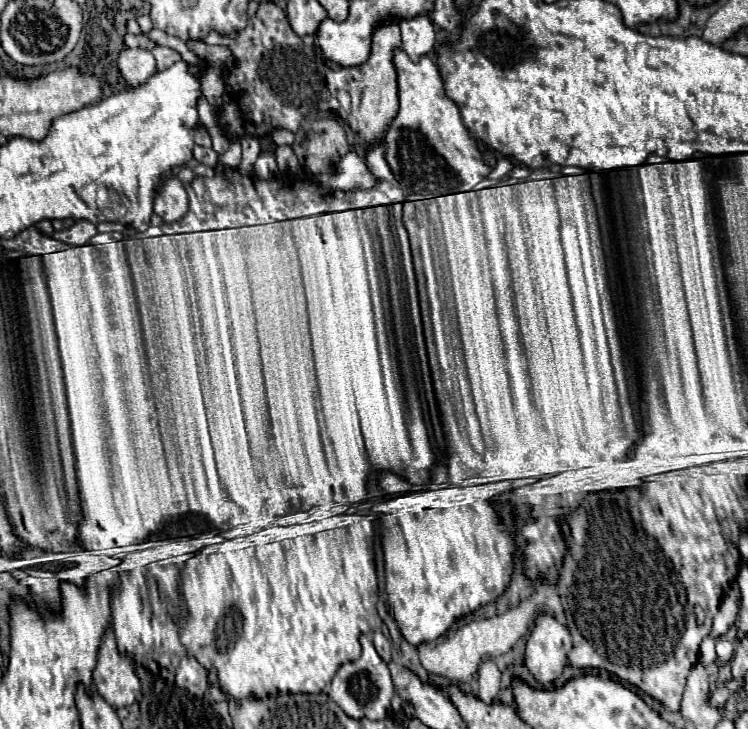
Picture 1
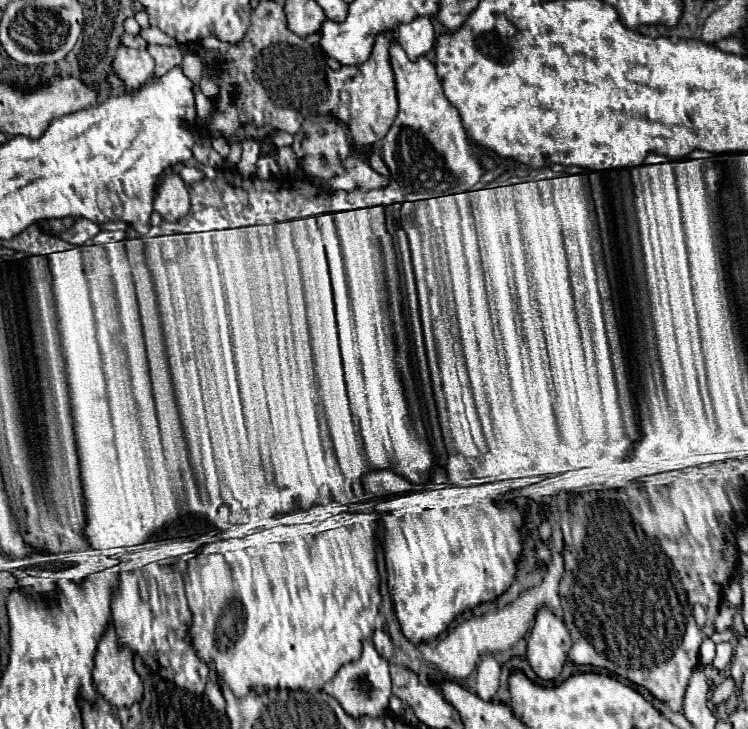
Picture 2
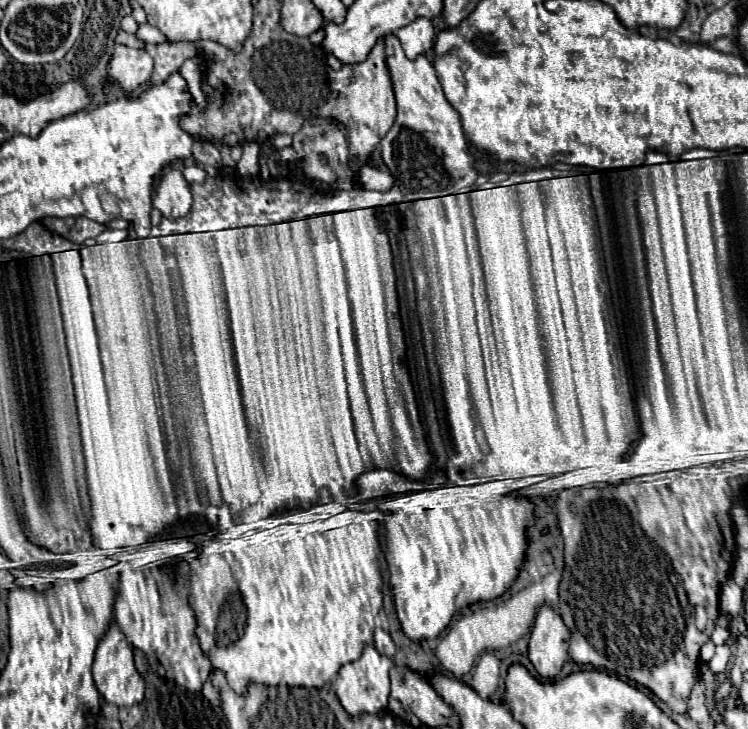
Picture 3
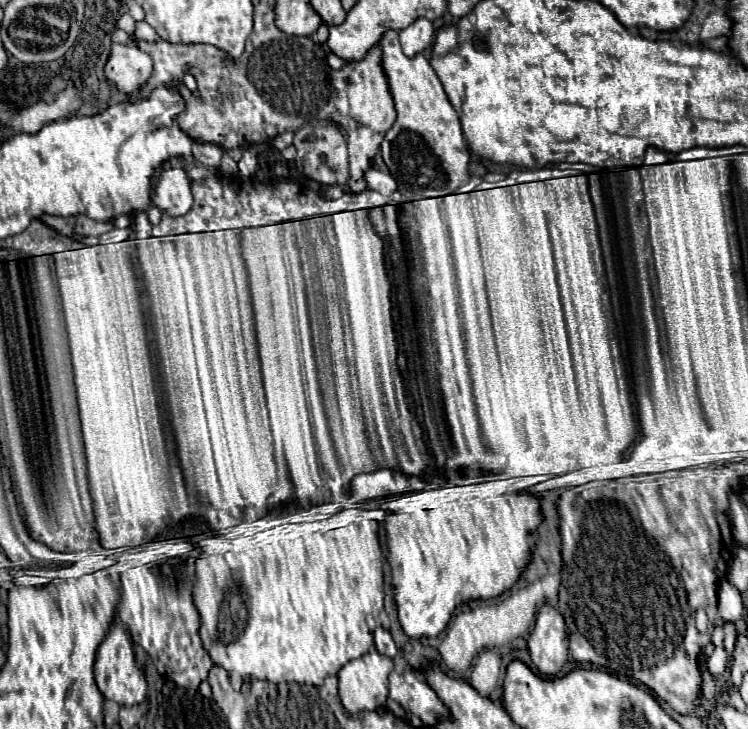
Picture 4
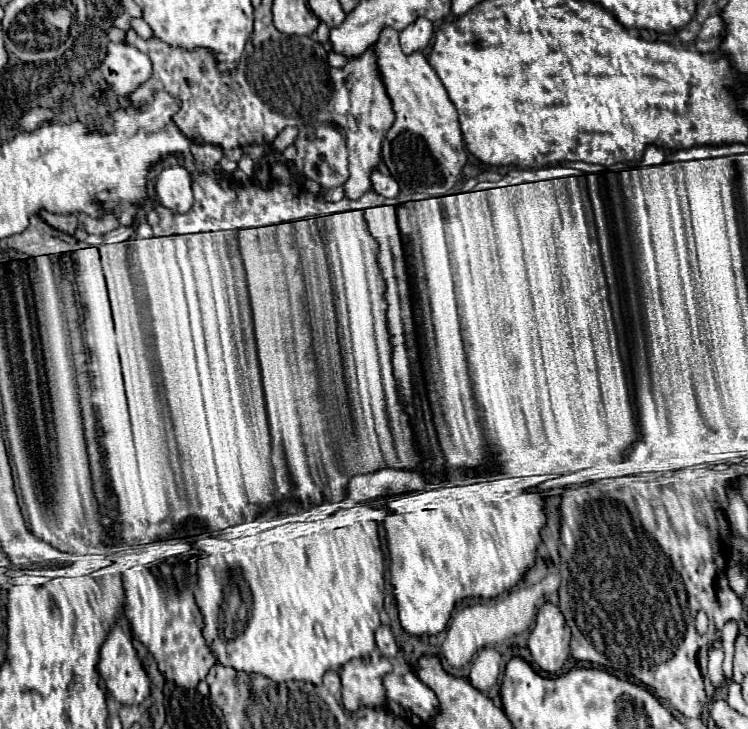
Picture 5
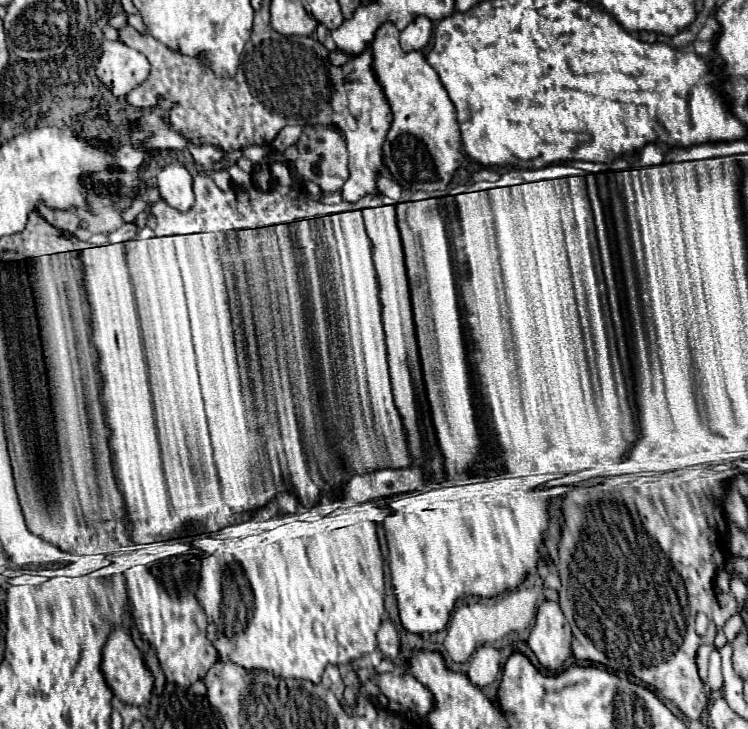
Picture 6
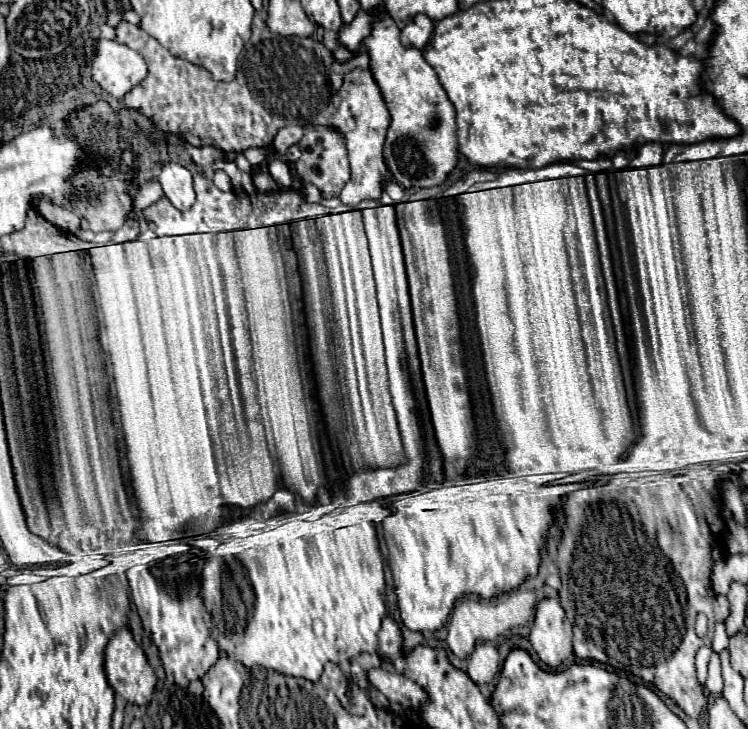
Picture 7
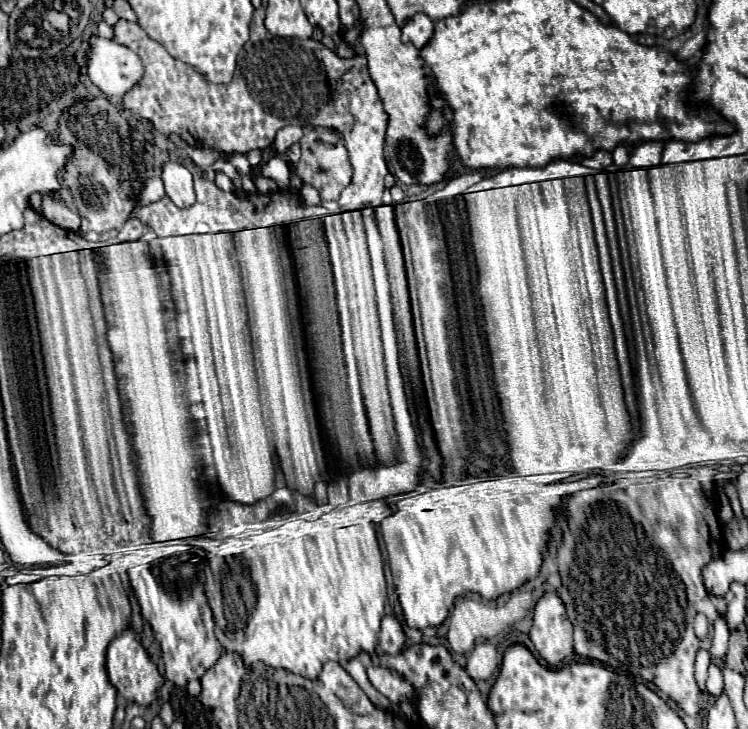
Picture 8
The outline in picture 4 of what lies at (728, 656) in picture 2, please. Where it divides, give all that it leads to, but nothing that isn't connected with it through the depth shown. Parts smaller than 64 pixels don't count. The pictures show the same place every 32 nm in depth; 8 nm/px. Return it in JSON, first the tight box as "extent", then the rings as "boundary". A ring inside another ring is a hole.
{"extent":[708,646,728,678],"boundary":[[[724,646],[716,648],[714,654],[708,658],[708,672],[714,676],[714,678],[720,678],[724,672],[726,672],[726,660],[728,660],[728,652]]]}

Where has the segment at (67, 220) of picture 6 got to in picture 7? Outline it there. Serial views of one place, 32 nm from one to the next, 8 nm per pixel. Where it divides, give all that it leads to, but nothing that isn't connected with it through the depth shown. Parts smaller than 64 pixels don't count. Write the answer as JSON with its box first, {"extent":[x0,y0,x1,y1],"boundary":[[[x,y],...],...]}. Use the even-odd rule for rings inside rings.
{"extent":[38,200,80,232],"boundary":[[[40,200],[38,204],[38,212],[50,222],[50,224],[56,224],[58,228],[66,230],[66,232],[76,232],[80,228],[80,218],[68,210],[68,208],[62,208],[62,206],[54,206],[50,204],[48,200]]]}

